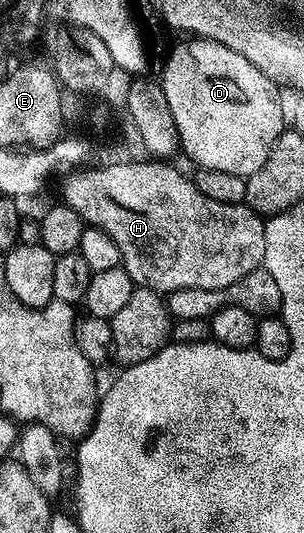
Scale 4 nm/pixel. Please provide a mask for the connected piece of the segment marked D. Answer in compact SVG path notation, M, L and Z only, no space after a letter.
M186 38L183 44L178 44L170 52L170 57L166 60L166 65L162 68L162 76L160 75L160 83L164 90L164 98L168 98L168 110L172 112L172 118L176 124L178 131L178 143L181 151L187 152L192 159L195 160L199 169L207 168L208 170L220 170L227 174L234 174L238 176L251 176L256 170L260 170L260 166L264 166L264 162L268 158L268 154L272 150L276 138L280 138L280 134L287 131L288 128L288 112L282 109L282 96L283 93L279 87L268 80L256 68L252 66L248 59L244 58L241 54L236 54L235 51L228 49L227 46L222 46L218 42L203 40L199 38Z

